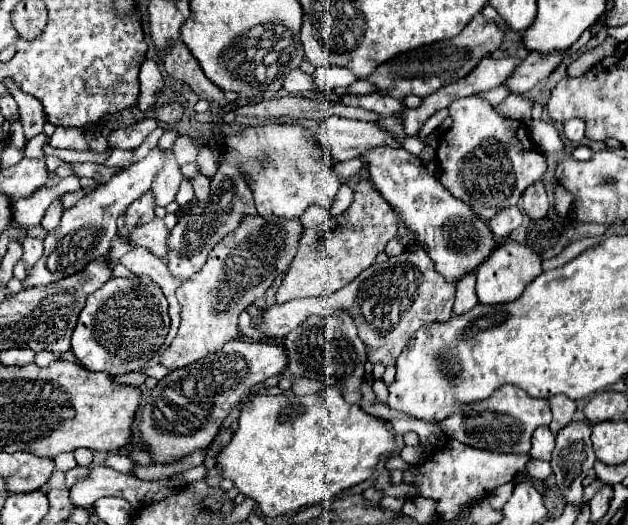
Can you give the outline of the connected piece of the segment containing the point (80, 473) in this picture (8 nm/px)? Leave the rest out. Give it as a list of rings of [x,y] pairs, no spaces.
[[[82,466],[72,468],[70,472],[66,472],[66,484],[68,484],[68,486],[74,486],[78,480],[86,478],[88,474],[90,474],[90,470],[88,470],[88,468],[82,468]]]

